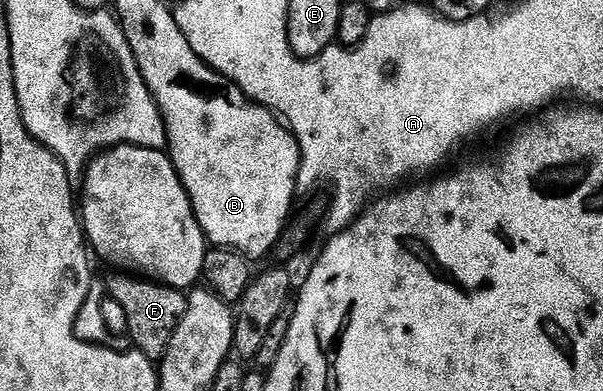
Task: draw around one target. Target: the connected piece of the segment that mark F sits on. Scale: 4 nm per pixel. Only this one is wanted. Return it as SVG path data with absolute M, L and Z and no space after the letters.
M129 272L113 273L117 274L110 276L107 294L125 317L125 326L129 329L128 341L148 358L159 360L167 352L171 336L175 336L175 328L179 328L179 320L183 320L187 312L189 300L186 291Z

